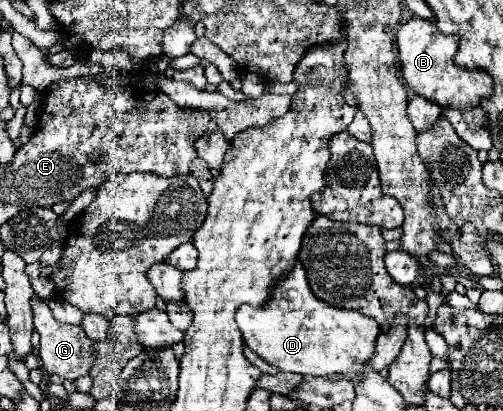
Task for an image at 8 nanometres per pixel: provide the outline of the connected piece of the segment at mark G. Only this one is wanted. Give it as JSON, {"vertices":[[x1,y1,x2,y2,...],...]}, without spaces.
{"vertices":[[32,298,32,310,34,310,34,328,40,334,38,348,40,348,40,360,42,360,44,370,48,374,58,374,66,380,76,380,80,376,86,376,94,364,96,350,94,350,92,340,84,334,84,330,80,326,74,326,74,324,60,324,54,318,52,310,36,298]]}

